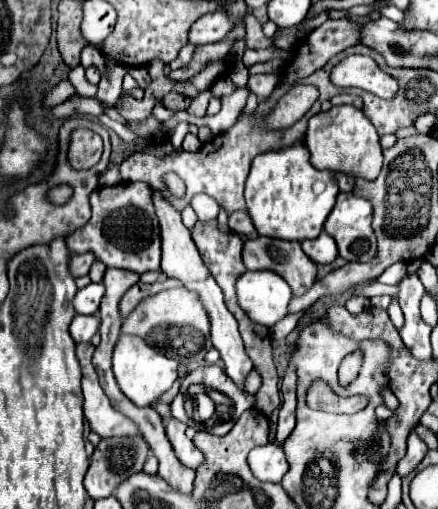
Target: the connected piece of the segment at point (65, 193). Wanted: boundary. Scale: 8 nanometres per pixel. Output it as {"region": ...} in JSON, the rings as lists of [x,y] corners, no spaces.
{"region":[[[59,185],[59,187],[55,187],[55,189],[49,191],[49,197],[51,197],[53,203],[65,203],[71,197],[71,187]]]}

